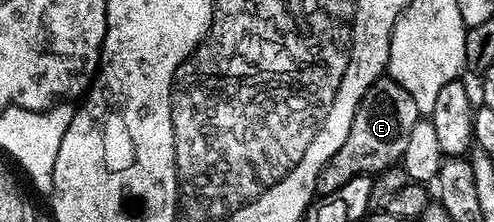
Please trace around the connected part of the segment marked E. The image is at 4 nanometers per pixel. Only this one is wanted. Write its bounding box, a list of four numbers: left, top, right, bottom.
[316,77,421,195]

